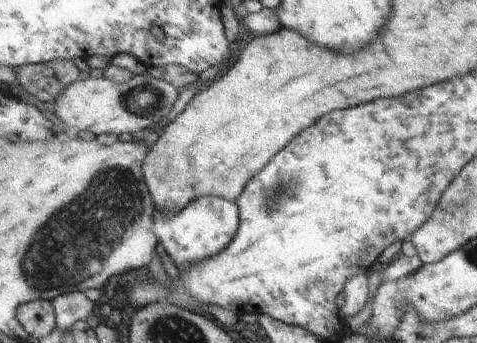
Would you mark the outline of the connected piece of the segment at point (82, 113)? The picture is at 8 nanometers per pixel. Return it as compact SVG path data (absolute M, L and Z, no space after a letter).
M148 72L135 75L126 83L116 83L103 76L82 76L72 82L52 103L55 114L69 127L90 130L93 134L111 133L119 136L125 132L135 134L152 124L165 120L180 90L170 82L155 78Z

